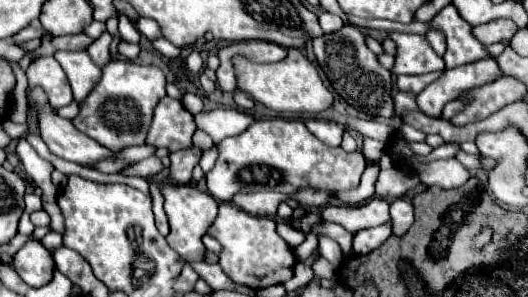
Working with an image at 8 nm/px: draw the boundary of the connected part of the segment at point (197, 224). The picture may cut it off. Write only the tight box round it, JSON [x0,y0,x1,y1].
[162,186,218,262]

